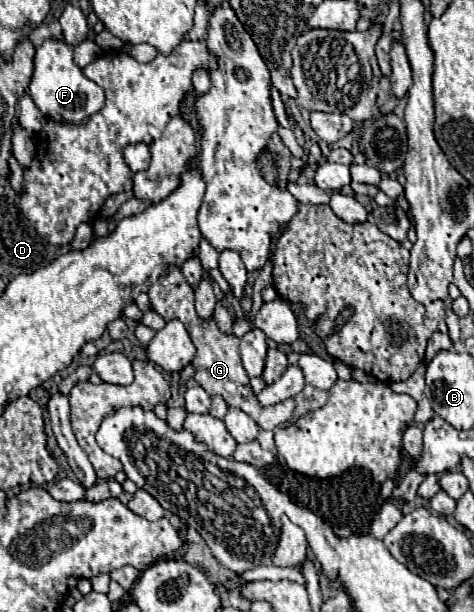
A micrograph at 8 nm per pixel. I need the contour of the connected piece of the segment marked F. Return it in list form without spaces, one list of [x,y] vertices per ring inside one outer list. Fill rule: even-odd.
[[[45,40],[35,52],[35,72],[29,84],[35,106],[53,122],[85,124],[87,116],[99,112],[105,104],[105,92],[73,62],[73,48],[61,40]]]

